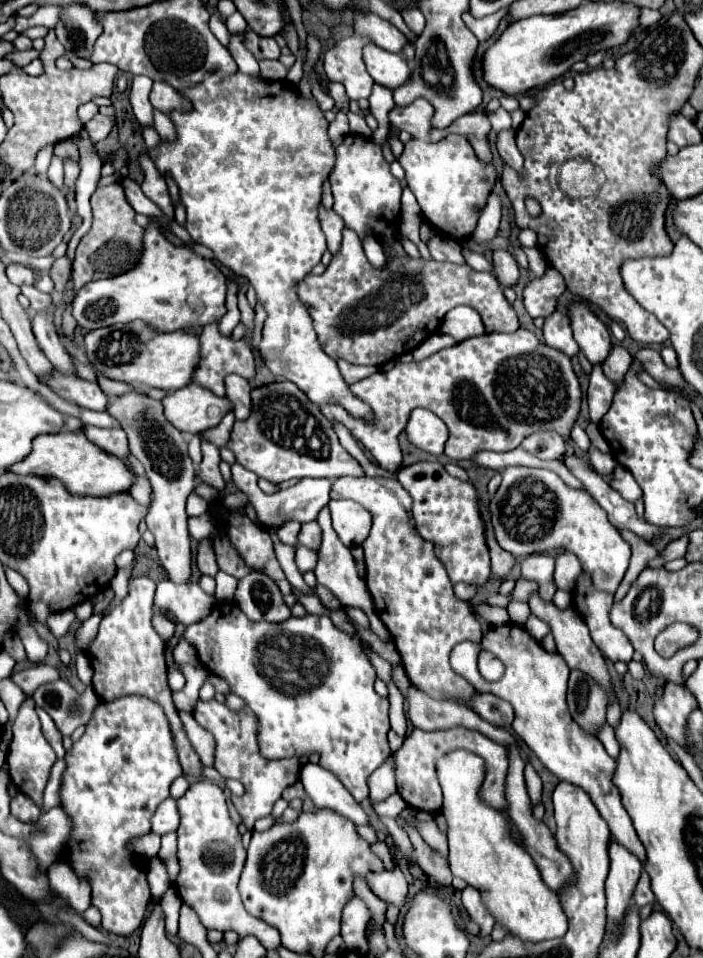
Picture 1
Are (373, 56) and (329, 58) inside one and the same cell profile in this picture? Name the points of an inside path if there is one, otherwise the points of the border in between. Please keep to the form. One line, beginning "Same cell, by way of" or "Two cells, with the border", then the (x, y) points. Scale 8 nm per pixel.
Two cells, with the border (371, 42), (364, 47), (363, 60), (366, 64), (366, 69), (368, 70), (368, 73), (370, 73), (370, 77), (374, 79), (375, 84)

